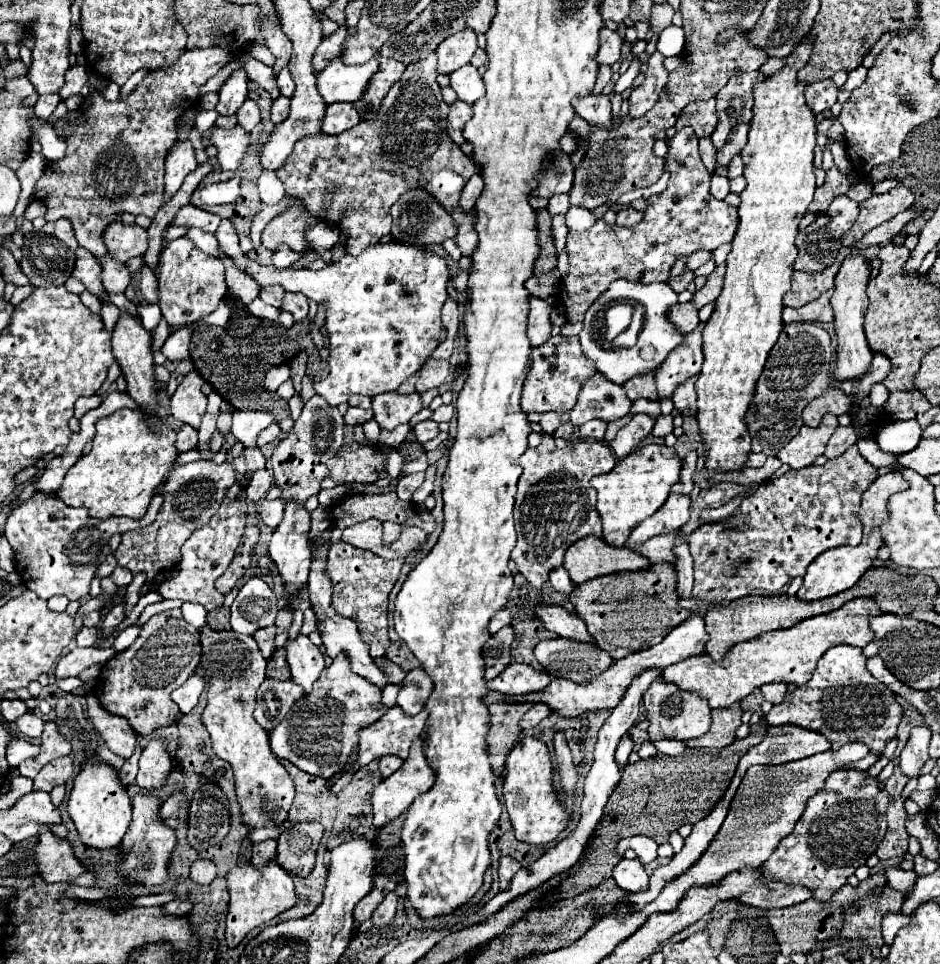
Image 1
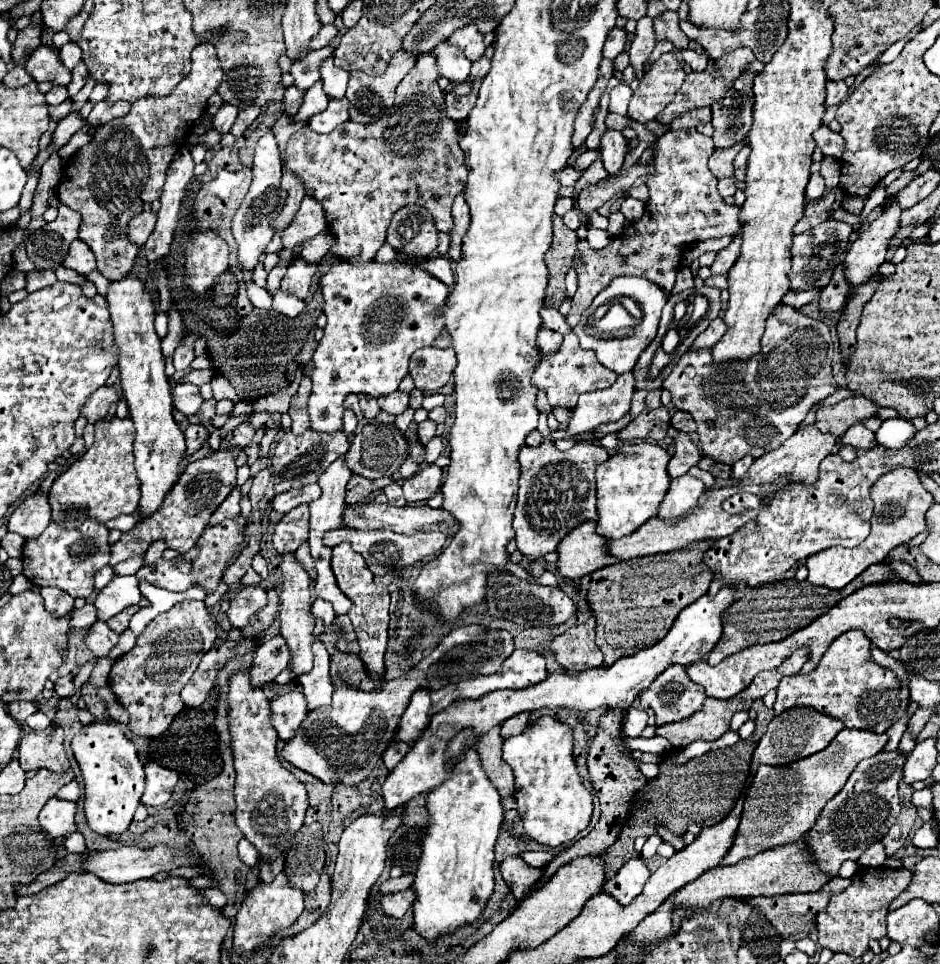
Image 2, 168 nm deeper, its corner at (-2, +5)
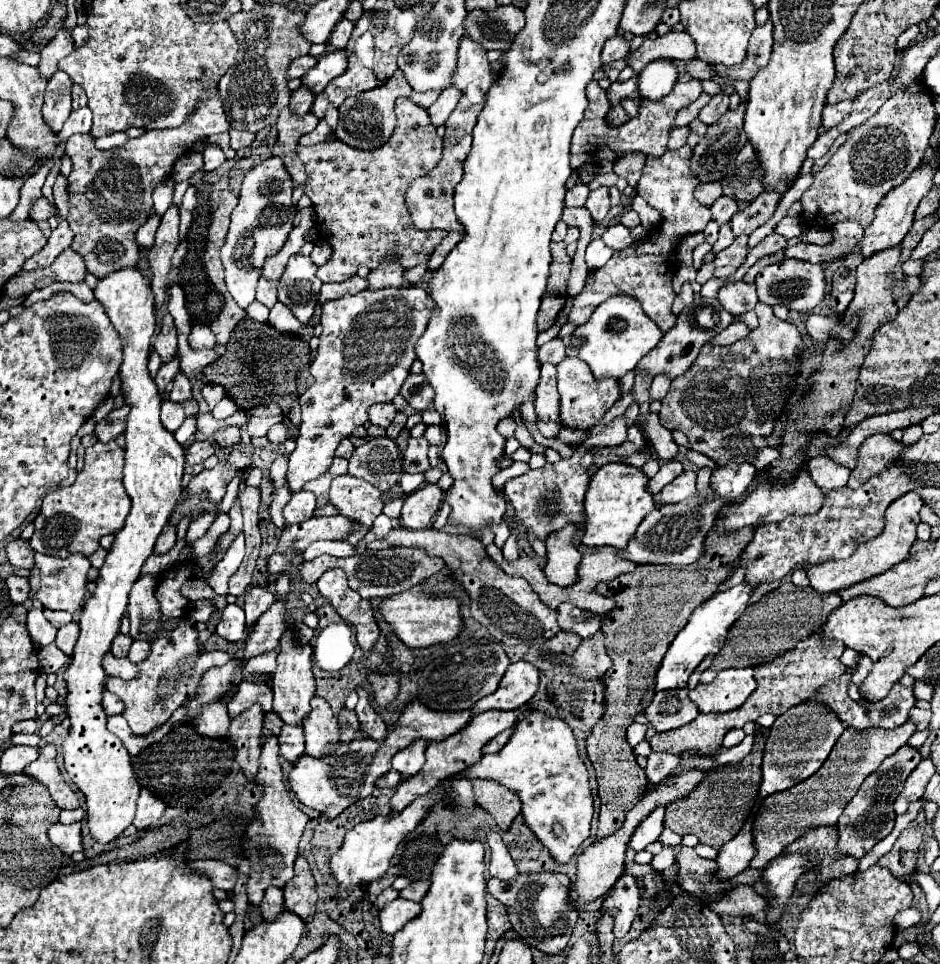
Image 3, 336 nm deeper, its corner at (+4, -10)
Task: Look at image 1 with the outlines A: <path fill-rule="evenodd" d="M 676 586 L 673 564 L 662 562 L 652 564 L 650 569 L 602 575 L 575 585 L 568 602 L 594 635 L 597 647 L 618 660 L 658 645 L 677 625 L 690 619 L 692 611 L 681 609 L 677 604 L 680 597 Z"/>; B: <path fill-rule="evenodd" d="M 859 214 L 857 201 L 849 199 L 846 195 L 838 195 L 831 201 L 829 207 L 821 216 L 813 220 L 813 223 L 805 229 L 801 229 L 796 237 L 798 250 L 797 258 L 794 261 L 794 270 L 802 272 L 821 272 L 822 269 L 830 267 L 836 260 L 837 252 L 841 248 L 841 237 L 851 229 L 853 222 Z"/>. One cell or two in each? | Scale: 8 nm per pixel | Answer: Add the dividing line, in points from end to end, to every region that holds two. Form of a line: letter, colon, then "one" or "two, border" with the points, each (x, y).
A: one
B: one

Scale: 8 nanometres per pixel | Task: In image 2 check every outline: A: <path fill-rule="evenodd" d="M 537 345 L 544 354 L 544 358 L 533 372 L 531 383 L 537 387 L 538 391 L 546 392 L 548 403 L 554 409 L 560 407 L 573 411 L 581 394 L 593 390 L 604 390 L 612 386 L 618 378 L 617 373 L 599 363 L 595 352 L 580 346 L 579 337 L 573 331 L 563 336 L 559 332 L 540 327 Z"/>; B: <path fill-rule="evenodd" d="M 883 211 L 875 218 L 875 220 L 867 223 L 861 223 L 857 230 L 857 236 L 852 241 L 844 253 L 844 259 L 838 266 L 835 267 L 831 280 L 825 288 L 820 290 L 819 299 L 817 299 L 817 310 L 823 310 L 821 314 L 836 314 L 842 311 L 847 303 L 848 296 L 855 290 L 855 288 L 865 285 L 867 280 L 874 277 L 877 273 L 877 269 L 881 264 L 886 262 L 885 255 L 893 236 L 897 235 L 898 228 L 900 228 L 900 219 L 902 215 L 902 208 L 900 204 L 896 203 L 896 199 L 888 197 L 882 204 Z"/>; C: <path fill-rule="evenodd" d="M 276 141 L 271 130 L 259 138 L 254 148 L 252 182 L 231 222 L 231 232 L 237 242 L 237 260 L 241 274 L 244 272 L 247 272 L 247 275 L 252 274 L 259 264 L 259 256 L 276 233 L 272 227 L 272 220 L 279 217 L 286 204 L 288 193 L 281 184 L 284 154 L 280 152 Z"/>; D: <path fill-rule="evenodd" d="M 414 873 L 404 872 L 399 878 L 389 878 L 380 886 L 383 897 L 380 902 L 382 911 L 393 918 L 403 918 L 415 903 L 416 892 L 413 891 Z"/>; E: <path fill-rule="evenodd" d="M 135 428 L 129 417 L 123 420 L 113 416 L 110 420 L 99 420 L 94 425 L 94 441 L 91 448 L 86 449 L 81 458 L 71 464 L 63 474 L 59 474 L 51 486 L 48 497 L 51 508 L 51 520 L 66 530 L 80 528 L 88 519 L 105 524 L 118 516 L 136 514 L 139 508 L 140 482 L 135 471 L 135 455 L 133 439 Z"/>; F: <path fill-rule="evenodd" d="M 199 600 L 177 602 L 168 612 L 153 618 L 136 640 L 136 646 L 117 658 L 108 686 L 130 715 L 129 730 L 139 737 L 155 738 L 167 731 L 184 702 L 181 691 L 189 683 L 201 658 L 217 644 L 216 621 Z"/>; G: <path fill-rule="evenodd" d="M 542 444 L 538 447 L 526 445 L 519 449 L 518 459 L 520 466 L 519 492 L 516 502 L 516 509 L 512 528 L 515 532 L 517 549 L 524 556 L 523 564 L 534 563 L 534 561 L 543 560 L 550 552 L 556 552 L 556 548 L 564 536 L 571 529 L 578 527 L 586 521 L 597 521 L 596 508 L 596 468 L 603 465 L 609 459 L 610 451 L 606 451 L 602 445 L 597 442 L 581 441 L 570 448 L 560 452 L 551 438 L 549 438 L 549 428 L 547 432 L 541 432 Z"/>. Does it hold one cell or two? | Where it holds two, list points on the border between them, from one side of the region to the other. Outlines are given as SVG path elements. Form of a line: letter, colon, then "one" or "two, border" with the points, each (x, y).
A: two, border (564, 336), (557, 351), (544, 356)
B: two, border (843, 260), (843, 277), (851, 291)
C: one
D: two, border (411, 889), (407, 888), (384, 895)
E: one
F: one
G: one

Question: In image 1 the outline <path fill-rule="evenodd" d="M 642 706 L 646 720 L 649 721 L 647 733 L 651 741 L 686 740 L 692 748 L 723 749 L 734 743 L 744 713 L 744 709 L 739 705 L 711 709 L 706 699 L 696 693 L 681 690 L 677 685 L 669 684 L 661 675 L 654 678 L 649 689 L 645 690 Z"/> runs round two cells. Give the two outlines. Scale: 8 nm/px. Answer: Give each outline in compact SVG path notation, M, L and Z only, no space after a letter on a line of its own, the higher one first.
M661 675L654 678L649 689L645 690L642 706L649 721L648 738L654 742L661 739L693 740L705 735L712 722L712 709L706 699L669 684Z
M739 705L712 709L712 722L705 735L688 740L692 748L723 749L736 740L737 729L742 724L744 709Z

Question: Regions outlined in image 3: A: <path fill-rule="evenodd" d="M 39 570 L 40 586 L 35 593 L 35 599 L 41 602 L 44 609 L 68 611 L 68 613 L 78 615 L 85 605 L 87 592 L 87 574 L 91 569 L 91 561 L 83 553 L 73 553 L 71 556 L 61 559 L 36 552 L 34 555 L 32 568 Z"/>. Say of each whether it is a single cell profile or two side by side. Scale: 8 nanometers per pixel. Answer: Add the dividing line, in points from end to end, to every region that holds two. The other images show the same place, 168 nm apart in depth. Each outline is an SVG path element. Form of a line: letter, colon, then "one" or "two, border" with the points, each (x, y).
A: one

